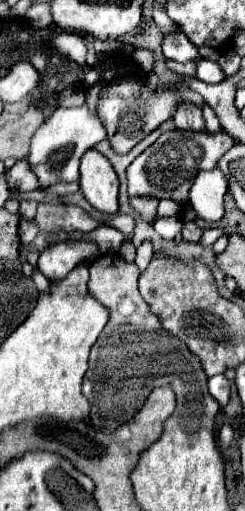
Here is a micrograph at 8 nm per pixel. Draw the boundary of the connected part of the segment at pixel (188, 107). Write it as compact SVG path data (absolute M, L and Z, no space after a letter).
M185 102L185 104L181 104L173 120L175 120L175 126L177 126L179 130L207 132L201 108L199 108L199 106L195 106L195 104L191 104L191 102Z

